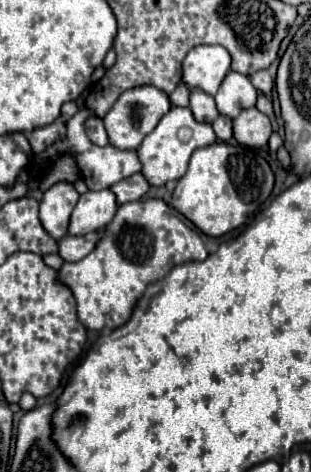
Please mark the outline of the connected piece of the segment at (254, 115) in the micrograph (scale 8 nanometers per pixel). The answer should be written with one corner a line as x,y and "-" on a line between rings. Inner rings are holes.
256,107
244,109
234,119
234,139
246,147
264,147
272,135
270,119

